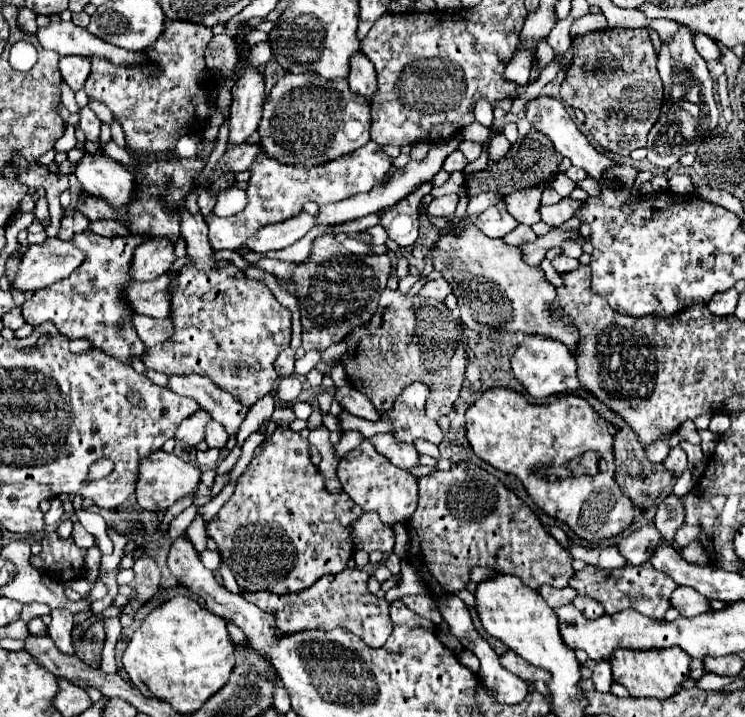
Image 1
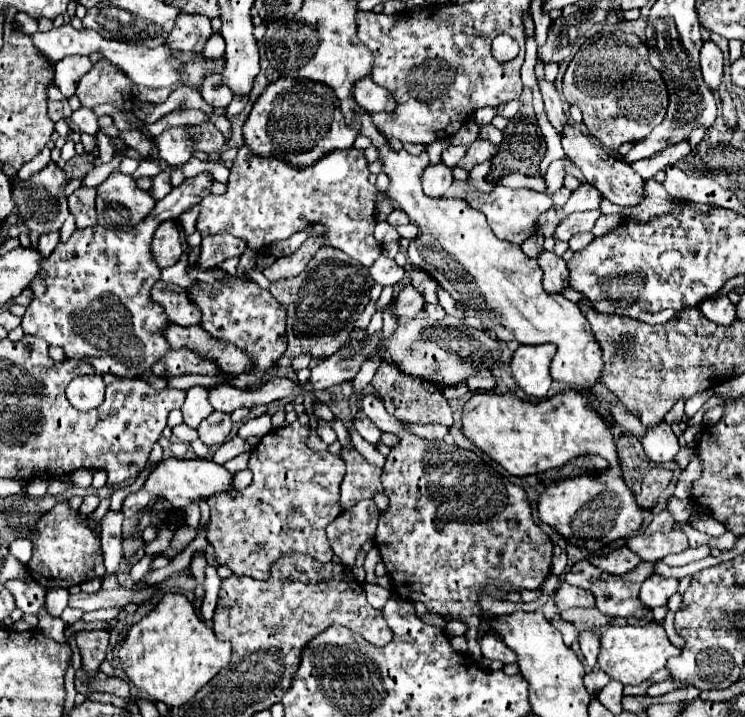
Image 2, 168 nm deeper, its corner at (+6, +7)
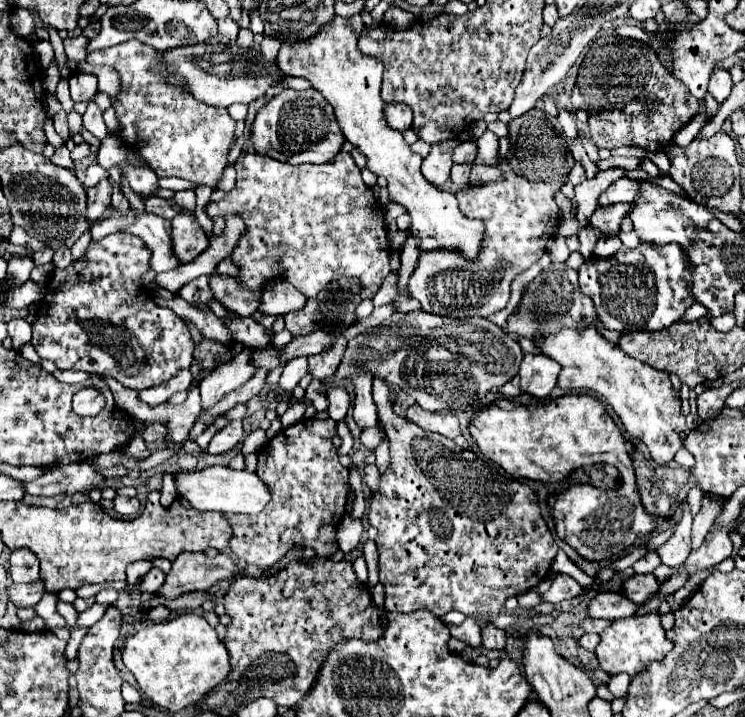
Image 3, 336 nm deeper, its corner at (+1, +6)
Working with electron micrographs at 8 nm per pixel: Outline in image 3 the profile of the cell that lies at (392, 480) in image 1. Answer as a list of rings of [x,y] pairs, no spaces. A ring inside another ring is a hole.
[[[331,387],[325,395],[327,395],[327,399],[329,399],[329,411],[327,411],[329,417],[331,417],[333,421],[345,419],[347,409],[349,409],[349,405],[351,405],[349,393],[347,393],[343,387]]]

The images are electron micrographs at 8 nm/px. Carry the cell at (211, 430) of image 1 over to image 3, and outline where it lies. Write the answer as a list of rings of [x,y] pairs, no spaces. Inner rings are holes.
[[[231,421],[227,427],[217,431],[209,443],[209,453],[225,453],[233,449],[237,443],[241,443],[243,437],[243,425],[241,421]]]

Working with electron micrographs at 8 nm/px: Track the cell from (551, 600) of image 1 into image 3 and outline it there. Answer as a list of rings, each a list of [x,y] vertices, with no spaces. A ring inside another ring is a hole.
[[[599,593],[589,601],[587,613],[595,619],[625,619],[631,617],[637,607],[639,605],[631,605],[631,601],[619,593]]]

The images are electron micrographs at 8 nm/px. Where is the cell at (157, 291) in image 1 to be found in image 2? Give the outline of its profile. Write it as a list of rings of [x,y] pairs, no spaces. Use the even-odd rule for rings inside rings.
[[[158,282],[154,284],[150,296],[156,304],[164,306],[170,322],[178,326],[198,326],[202,322],[200,308],[190,300],[184,288],[170,282]]]

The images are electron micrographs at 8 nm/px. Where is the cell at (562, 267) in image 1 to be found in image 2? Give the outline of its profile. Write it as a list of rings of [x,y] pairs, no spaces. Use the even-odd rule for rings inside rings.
[[[544,252],[540,258],[538,258],[538,264],[544,272],[544,278],[542,278],[542,284],[546,288],[548,294],[562,294],[568,286],[568,266],[566,262],[556,256],[554,252]]]

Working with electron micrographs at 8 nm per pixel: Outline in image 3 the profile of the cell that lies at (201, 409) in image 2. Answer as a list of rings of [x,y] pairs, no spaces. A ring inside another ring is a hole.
[[[243,349],[239,355],[233,357],[231,363],[215,369],[213,373],[209,373],[201,383],[199,383],[199,393],[201,393],[201,401],[203,401],[203,411],[209,411],[215,403],[221,401],[221,397],[225,393],[229,393],[231,389],[241,387],[245,381],[249,381],[253,377],[253,373],[257,371],[251,363],[249,363],[249,355],[251,349]]]

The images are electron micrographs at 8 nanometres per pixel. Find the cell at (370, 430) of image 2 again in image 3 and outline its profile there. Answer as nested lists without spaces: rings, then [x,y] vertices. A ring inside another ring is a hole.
[[[359,375],[353,377],[355,385],[355,401],[353,401],[353,419],[361,429],[367,427],[377,427],[379,419],[375,413],[375,403],[371,397],[371,375]]]

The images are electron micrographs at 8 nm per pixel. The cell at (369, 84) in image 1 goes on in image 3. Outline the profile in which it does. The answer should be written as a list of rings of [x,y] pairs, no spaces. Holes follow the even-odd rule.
[[[385,103],[383,113],[385,113],[389,127],[393,127],[397,131],[405,131],[405,129],[411,127],[413,113],[411,113],[409,105],[405,105],[405,103]]]

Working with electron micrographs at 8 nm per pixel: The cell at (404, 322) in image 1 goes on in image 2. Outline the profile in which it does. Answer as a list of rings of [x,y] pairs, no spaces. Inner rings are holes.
[[[384,360],[372,380],[372,388],[374,392],[382,398],[386,410],[400,418],[402,422],[410,422],[410,424],[444,424],[444,426],[452,426],[452,410],[444,398],[444,394],[440,392],[438,386],[424,382],[420,378],[412,378],[406,376],[398,370],[398,366],[394,366],[392,362]]]

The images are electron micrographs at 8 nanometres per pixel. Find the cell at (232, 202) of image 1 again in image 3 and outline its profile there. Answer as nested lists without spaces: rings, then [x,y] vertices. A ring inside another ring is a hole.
[[[131,39],[115,47],[99,49],[89,53],[87,61],[91,65],[109,65],[117,69],[121,77],[123,89],[115,111],[123,125],[123,141],[127,141],[131,149],[137,149],[159,177],[181,177],[193,185],[207,185],[217,191],[237,125],[227,109],[199,103],[191,93],[167,85],[167,69],[163,69],[161,75],[149,73],[149,67],[159,61],[159,53],[141,41]]]

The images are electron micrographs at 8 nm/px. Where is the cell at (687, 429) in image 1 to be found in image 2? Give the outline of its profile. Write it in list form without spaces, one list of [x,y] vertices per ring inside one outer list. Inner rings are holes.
[[[712,388],[710,390],[702,391],[697,393],[685,401],[684,412],[687,416],[692,417],[696,412],[698,412],[706,401],[714,395]]]

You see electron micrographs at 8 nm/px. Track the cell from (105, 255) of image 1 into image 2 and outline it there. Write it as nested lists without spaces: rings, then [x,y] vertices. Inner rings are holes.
[[[206,172],[194,178],[186,178],[184,184],[172,188],[166,198],[156,202],[156,208],[150,212],[150,216],[146,216],[146,220],[126,232],[114,232],[96,224],[84,230],[76,230],[66,244],[58,244],[56,250],[46,258],[46,272],[42,272],[42,276],[38,276],[38,280],[30,284],[34,298],[22,318],[24,332],[44,338],[50,346],[64,348],[64,358],[92,364],[100,374],[108,372],[120,378],[142,378],[142,374],[150,370],[162,356],[166,356],[170,348],[164,336],[170,320],[164,308],[150,300],[150,290],[160,280],[160,268],[158,264],[154,264],[150,240],[160,222],[178,218],[182,212],[200,204],[200,200],[210,194],[210,178],[212,176]]]

